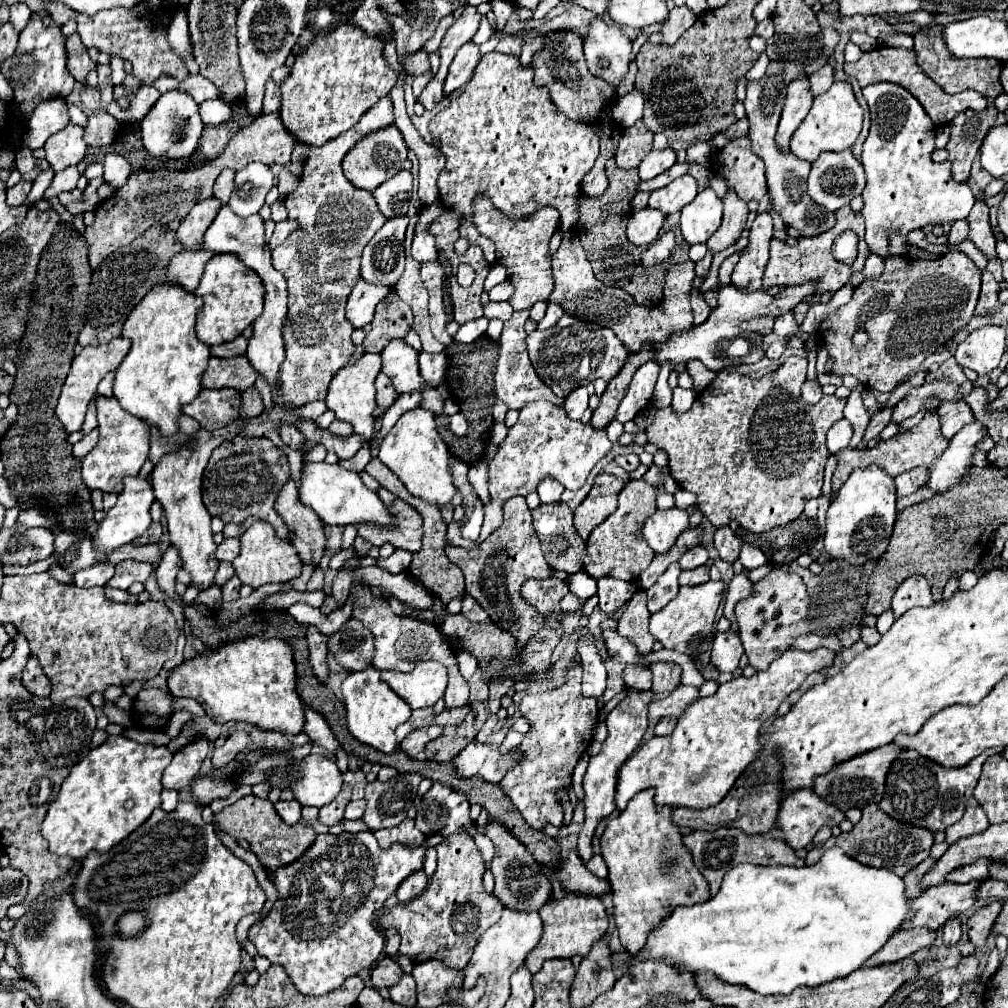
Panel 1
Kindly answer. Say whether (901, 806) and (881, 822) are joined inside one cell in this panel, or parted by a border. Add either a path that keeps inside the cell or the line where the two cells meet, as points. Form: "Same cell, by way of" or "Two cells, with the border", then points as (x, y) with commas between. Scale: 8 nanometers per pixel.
Two cells, with the border (878, 804), (893, 819), (898, 819), (906, 824), (926, 827), (934, 832)

